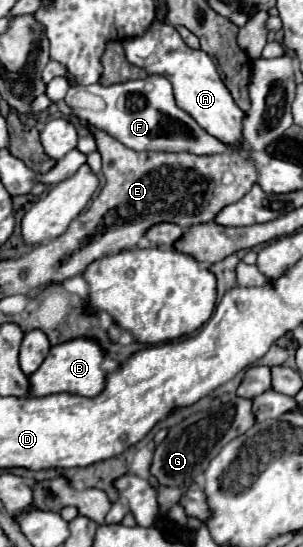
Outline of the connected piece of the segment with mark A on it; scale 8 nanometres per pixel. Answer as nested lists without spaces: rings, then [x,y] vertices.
[[[155,20],[145,34],[121,40],[121,46],[125,50],[125,58],[133,66],[143,68],[149,76],[165,76],[173,84],[177,106],[185,110],[203,130],[207,130],[215,138],[223,138],[223,142],[227,142],[229,146],[241,142],[241,108],[235,104],[233,96],[219,78],[219,72],[209,54],[189,48],[175,26]]]

